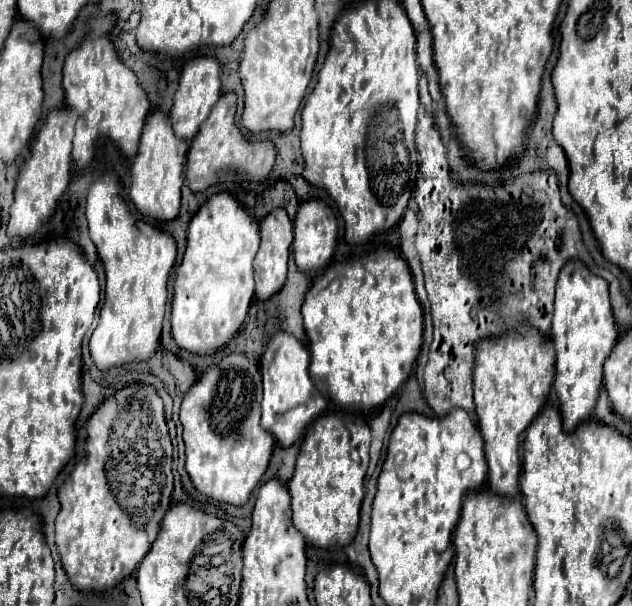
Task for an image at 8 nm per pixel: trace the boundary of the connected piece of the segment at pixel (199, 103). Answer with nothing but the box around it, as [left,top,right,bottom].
[169,56,221,140]

